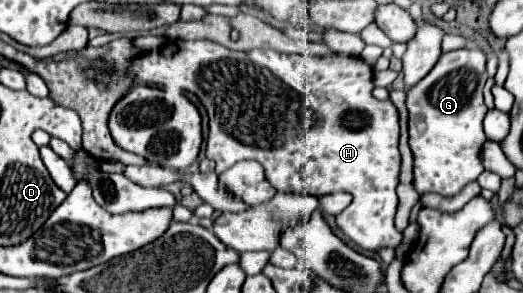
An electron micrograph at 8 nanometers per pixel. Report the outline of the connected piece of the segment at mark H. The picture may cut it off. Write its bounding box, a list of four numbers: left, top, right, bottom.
[126,41,402,251]

